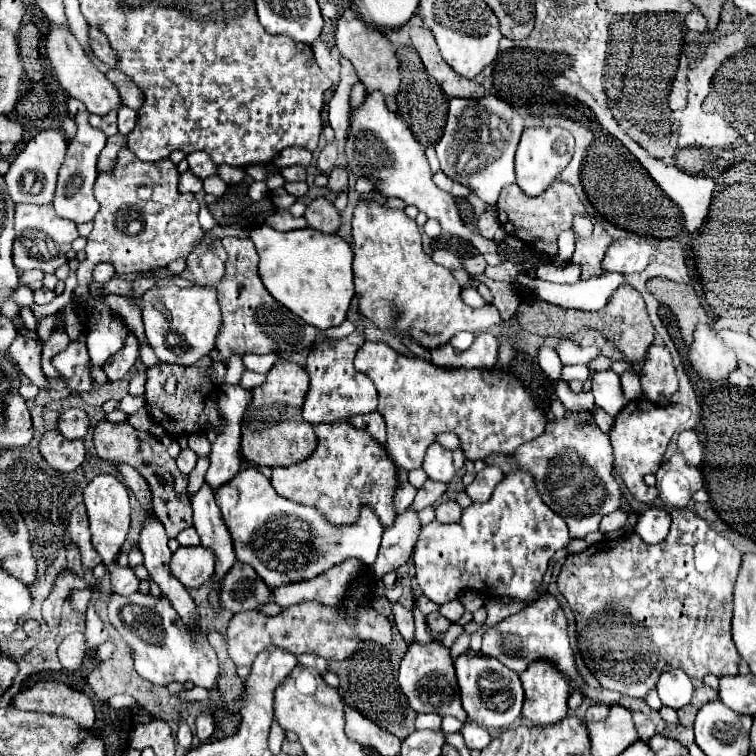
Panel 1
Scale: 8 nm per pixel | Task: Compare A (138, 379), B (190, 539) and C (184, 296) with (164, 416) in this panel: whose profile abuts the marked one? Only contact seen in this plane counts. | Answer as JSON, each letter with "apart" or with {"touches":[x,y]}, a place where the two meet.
{"A":{"touches":[144,383]},"B":"apart","C":{"touches":[185,365]}}

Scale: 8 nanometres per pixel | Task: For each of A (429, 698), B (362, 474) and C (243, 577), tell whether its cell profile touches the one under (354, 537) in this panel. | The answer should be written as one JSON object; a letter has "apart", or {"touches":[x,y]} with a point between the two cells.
{"A":"apart","B":{"touches":[321,511]},"C":{"touches":[256,573]}}

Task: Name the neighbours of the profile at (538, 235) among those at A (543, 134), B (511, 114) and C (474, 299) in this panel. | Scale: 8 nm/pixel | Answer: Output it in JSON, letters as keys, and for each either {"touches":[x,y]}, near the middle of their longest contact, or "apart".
{"A":{"touches":[531,195]},"B":{"touches":[502,189]},"C":"apart"}

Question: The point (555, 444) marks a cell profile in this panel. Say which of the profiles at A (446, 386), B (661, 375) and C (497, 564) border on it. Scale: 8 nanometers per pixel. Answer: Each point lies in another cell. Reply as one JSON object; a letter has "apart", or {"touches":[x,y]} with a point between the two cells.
{"A":{"touches":[532,438]},"B":"apart","C":{"touches":[544,501]}}

